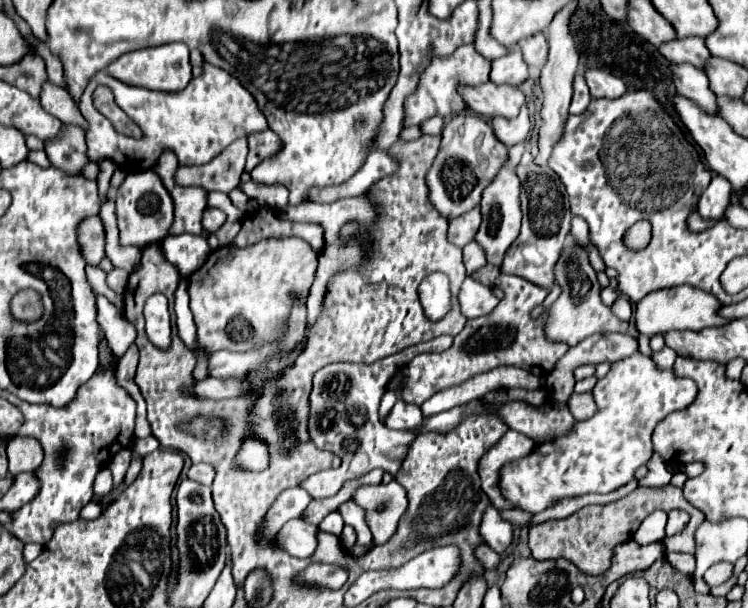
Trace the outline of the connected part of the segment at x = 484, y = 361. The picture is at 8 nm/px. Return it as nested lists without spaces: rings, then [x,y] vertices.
[[[498,275],[496,287],[504,291],[504,299],[498,303],[498,307],[484,317],[470,319],[466,327],[454,337],[454,343],[448,351],[442,353],[422,353],[414,357],[402,371],[406,375],[406,387],[402,389],[400,397],[406,403],[422,405],[426,399],[430,399],[434,393],[448,389],[452,385],[460,385],[468,381],[474,375],[492,371],[496,367],[518,367],[526,369],[538,377],[546,377],[558,359],[568,351],[568,345],[564,343],[550,343],[544,337],[544,315],[540,315],[536,321],[530,319],[530,311],[544,301],[548,295],[546,289],[516,277],[516,275]]]

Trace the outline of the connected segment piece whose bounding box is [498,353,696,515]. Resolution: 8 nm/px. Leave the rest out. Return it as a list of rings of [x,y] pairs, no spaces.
[[[642,353],[616,361],[608,375],[592,389],[598,413],[586,421],[574,421],[564,437],[536,445],[530,455],[508,461],[500,469],[500,493],[526,513],[540,513],[562,499],[586,493],[610,493],[634,479],[636,469],[652,457],[650,435],[654,427],[674,411],[686,409],[696,397],[696,385],[678,377],[674,369],[658,369]]]

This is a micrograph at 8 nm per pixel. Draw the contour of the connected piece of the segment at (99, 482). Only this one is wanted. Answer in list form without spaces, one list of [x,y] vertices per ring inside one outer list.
[[[102,469],[98,473],[96,481],[94,481],[94,495],[106,495],[106,493],[112,491],[112,487],[114,487],[114,483],[112,483],[110,471],[108,469]]]

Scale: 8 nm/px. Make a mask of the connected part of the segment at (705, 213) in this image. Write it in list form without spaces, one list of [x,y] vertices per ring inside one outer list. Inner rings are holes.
[[[714,175],[708,189],[702,193],[702,197],[698,201],[700,217],[718,221],[724,215],[728,203],[730,203],[730,193],[732,193],[730,183],[724,177]]]

